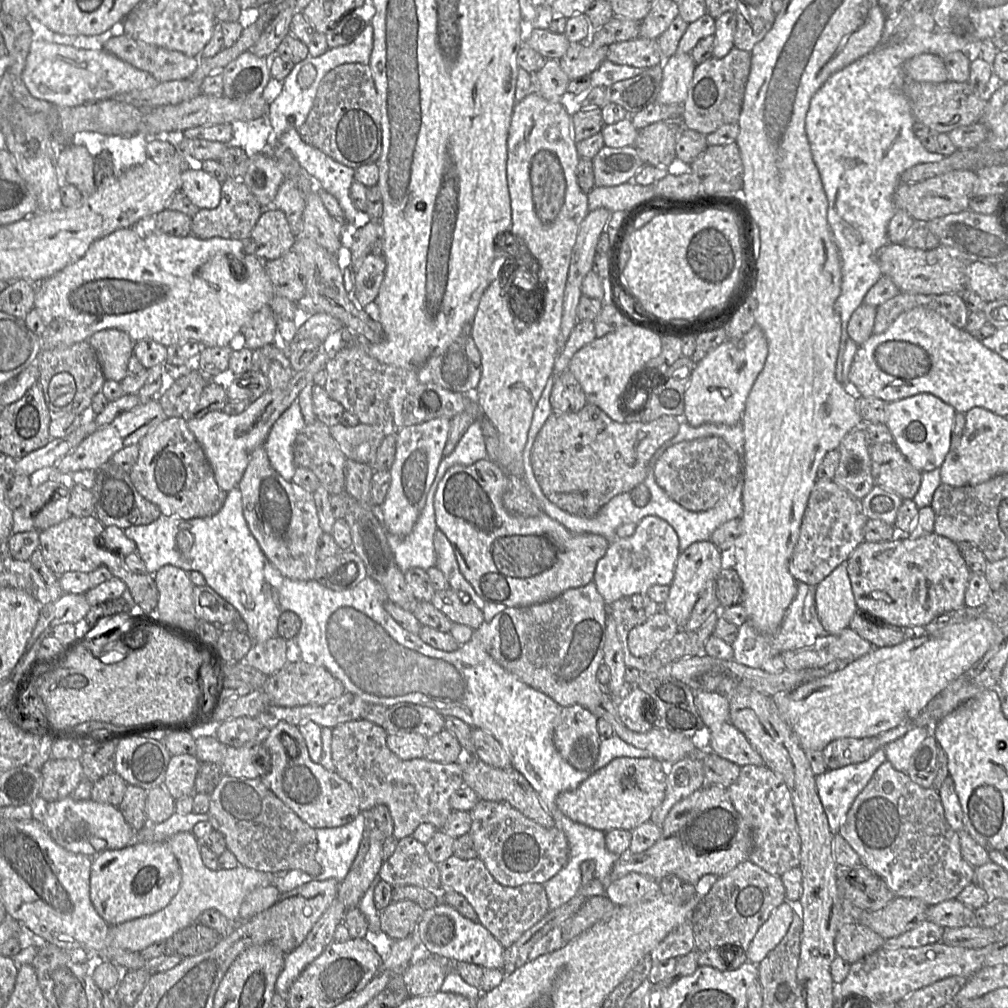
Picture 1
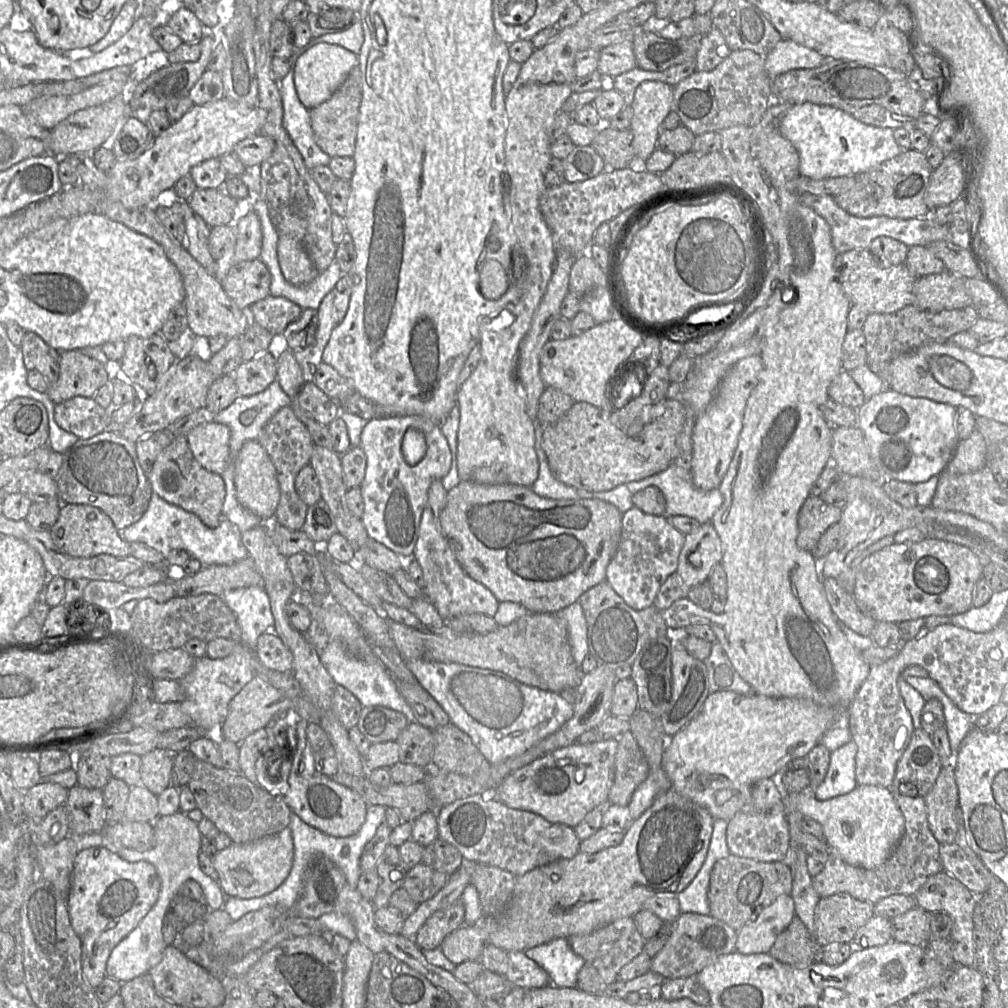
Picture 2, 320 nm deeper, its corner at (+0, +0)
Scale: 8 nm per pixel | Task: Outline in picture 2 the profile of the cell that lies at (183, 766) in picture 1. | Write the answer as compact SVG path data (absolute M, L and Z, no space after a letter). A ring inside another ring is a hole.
M155 748L141 756L141 785L156 796L171 785L173 755L164 749Z

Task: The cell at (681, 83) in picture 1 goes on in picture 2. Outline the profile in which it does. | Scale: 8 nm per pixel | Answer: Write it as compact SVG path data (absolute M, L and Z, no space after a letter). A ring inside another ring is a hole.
M643 81L632 96L625 97L627 105L631 105L633 110L629 128L633 134L633 150L637 162L644 162L657 148L659 126L672 110L673 87L661 81Z

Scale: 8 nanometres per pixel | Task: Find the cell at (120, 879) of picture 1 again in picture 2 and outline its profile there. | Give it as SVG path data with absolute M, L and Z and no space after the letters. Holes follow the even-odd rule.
M93 840L78 851L67 906L72 928L82 944L82 973L92 989L106 977L111 951L136 928L157 901L160 886L154 865L146 861L128 862L115 852L114 846Z

